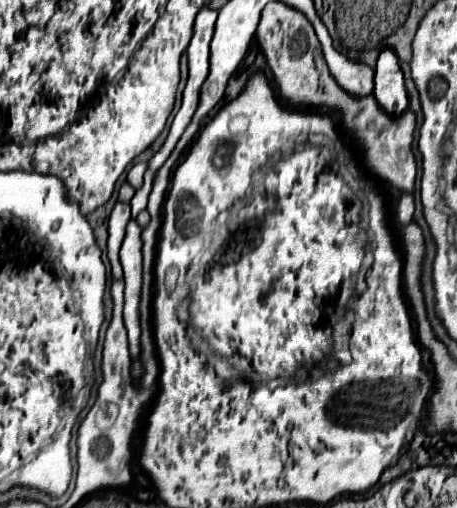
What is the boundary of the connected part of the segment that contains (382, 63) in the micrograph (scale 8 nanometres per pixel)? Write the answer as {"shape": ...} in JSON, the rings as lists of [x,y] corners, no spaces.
{"shape":[[[383,48],[379,52],[379,60],[375,64],[375,88],[373,96],[379,106],[391,116],[399,116],[407,108],[407,90],[403,70],[399,66],[399,58],[395,58],[395,50]]]}

